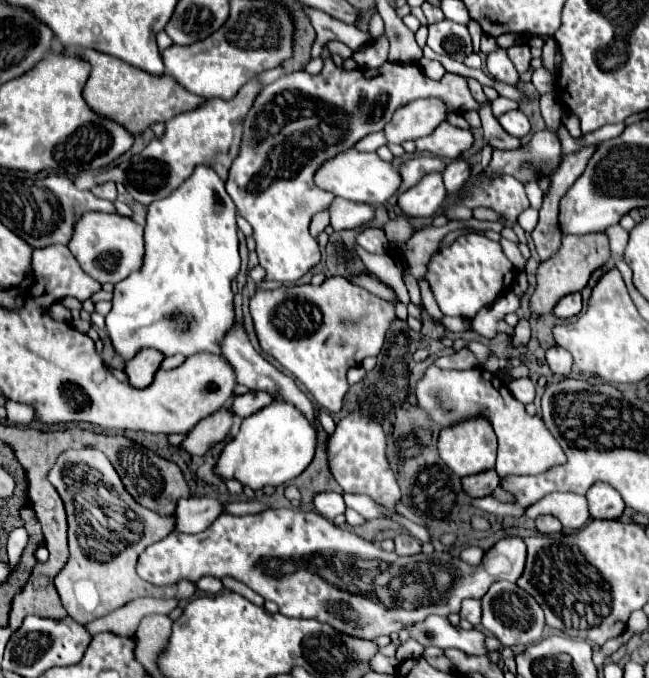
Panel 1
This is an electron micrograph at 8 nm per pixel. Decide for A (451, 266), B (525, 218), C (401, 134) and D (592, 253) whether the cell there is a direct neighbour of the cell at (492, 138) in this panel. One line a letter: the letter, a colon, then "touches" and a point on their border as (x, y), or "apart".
A: apart
B: apart
C: apart
D: apart

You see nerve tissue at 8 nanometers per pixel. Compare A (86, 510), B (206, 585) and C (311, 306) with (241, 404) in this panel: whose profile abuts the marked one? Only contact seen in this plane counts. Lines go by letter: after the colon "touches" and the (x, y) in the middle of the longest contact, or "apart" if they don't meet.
A: apart
B: apart
C: apart

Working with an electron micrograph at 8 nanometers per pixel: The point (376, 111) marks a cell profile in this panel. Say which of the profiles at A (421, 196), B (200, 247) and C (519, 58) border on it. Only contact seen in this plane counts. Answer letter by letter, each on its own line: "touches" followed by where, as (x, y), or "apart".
A: apart
B: touches (231, 198)
C: apart

